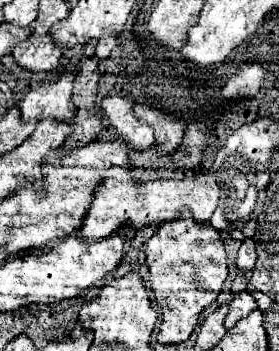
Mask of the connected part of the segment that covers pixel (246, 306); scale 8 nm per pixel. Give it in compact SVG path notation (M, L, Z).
M239 292L231 302L229 302L229 312L225 316L225 328L233 328L237 324L237 320L249 316L249 312L253 312L257 308L255 298L249 292Z

